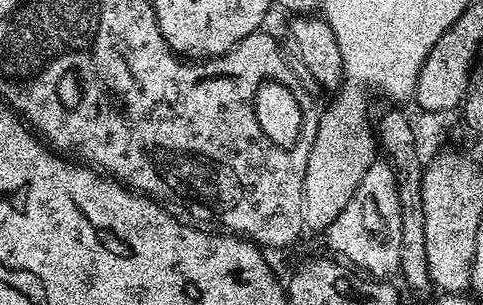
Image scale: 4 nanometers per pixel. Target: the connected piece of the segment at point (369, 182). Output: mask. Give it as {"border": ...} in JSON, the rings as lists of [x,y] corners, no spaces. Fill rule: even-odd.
{"border":[[[375,159],[374,163],[368,166],[348,206],[344,206],[336,222],[332,222],[326,229],[324,239],[327,246],[335,252],[331,252],[335,257],[343,261],[351,260],[346,262],[363,273],[371,272],[374,276],[390,276],[401,269],[400,194],[396,174],[385,159]]]}

